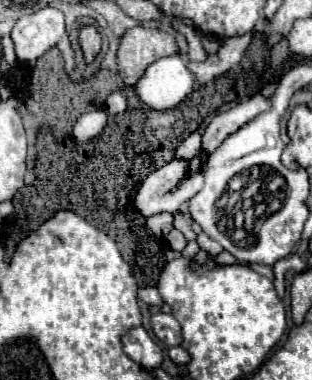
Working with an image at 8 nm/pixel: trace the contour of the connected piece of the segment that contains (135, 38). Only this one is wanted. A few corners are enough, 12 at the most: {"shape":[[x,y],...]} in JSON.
{"shape":[[136,25],[120,37],[118,75],[134,85],[174,53],[172,35]]}

